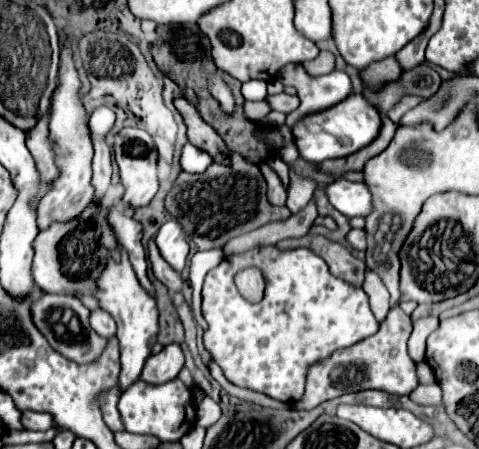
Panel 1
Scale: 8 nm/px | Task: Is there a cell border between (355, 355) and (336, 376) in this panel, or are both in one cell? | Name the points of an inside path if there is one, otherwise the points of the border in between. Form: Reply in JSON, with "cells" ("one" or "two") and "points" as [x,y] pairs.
{"cells":"one","points":[[345,364]]}

